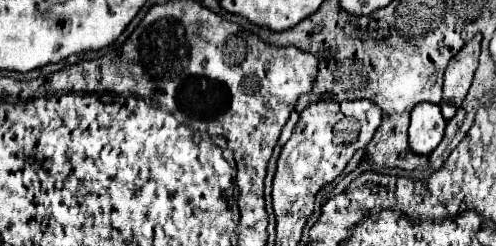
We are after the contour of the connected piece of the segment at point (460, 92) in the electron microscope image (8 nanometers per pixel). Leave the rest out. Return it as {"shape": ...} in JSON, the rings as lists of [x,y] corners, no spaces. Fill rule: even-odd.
{"shape":[[[476,35],[472,41],[468,41],[458,55],[450,61],[444,73],[444,99],[440,103],[442,117],[450,121],[458,107],[462,105],[468,87],[472,83],[474,71],[478,67],[478,55],[480,55],[480,35]]]}

